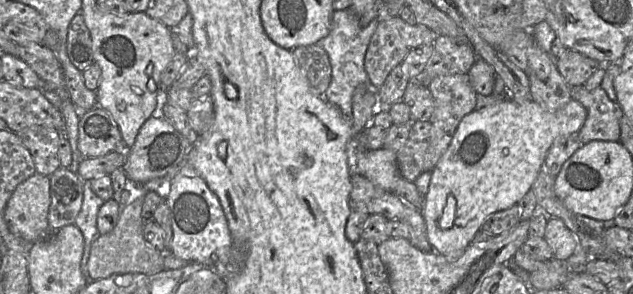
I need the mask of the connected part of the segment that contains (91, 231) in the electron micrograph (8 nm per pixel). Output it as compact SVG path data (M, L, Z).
M85 180L83 187L83 202L74 224L76 224L84 237L81 271L86 278L91 277L88 270L88 259L92 242L99 235L97 229L97 215L104 201L91 189L90 180Z

